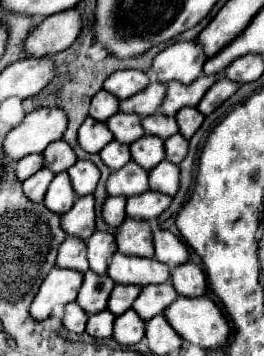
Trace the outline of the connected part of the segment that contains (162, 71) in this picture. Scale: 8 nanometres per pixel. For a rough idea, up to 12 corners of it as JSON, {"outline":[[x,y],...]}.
{"outline":[[175,41],[153,59],[161,83],[193,83],[205,51]]}

